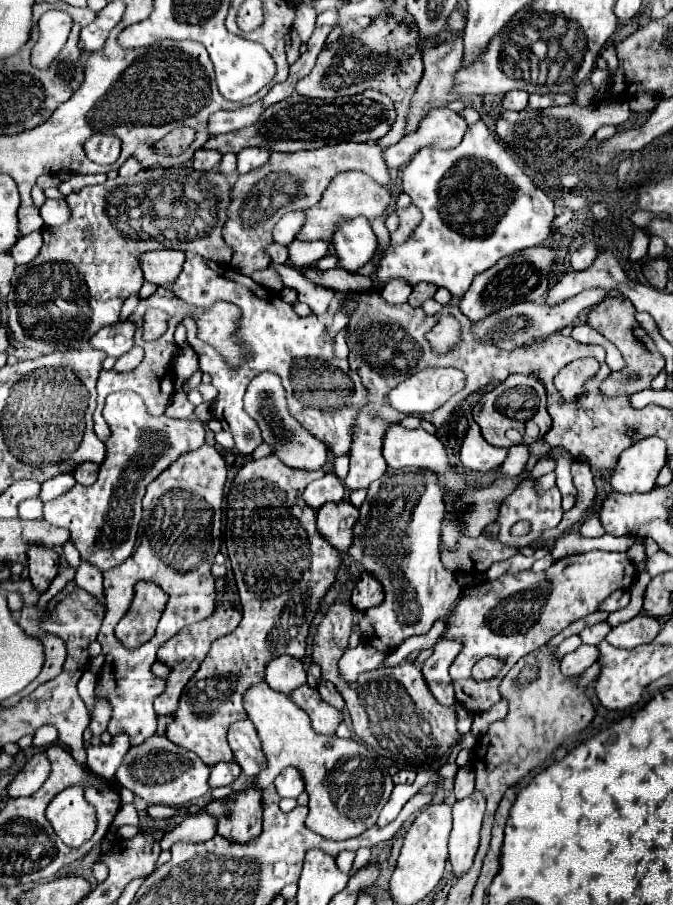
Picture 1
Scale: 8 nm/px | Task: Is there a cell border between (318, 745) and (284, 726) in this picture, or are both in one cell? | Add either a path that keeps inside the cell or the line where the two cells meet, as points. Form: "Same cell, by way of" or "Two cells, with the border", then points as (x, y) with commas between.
Same cell, by way of (297, 744)

